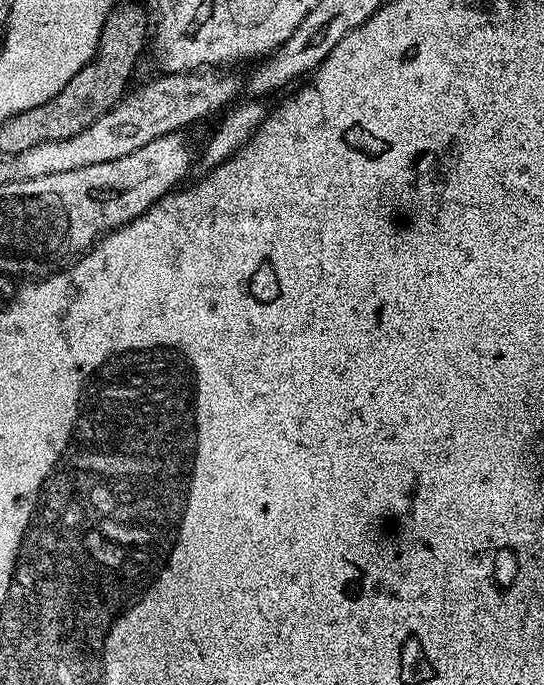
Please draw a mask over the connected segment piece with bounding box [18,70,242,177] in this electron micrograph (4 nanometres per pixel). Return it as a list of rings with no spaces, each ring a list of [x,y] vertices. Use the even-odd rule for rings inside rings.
[[[197,70],[195,72],[170,72],[160,74],[157,80],[144,84],[141,88],[133,87],[108,112],[103,112],[96,120],[90,122],[84,130],[79,130],[70,138],[60,141],[38,141],[18,156],[20,168],[25,177],[45,176],[46,174],[62,174],[62,170],[77,170],[82,166],[94,166],[98,162],[110,162],[114,158],[122,158],[139,147],[146,146],[162,135],[187,129],[187,124],[200,120],[210,112],[216,112],[230,100],[242,92],[242,80],[232,70]]]

